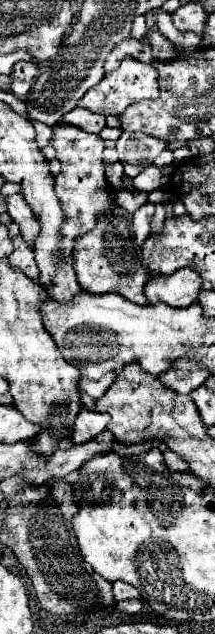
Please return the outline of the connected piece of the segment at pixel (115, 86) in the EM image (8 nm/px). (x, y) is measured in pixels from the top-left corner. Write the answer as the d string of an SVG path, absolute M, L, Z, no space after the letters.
M124 57L116 71L106 73L106 77L102 77L102 81L98 85L94 85L78 101L78 107L90 109L92 113L98 113L98 115L122 115L128 105L132 105L136 101L142 101L142 99L156 99L158 95L160 95L158 73L152 69L152 65L142 63L134 57Z

